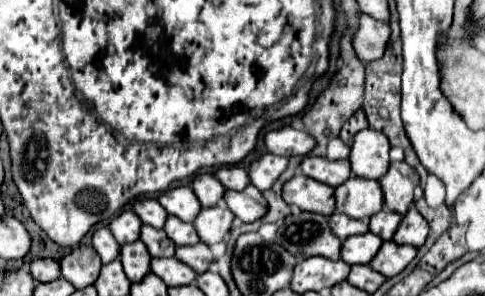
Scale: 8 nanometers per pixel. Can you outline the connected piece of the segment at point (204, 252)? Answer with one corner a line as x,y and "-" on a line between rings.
197,243
197,245
189,245
189,247
177,247
175,257
179,261
187,263
197,275
205,273
209,269
209,265
215,261
211,249
205,243

